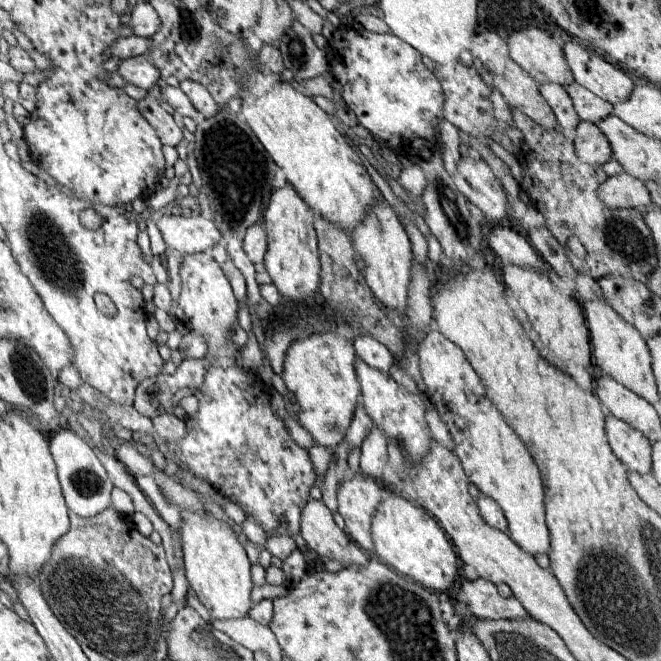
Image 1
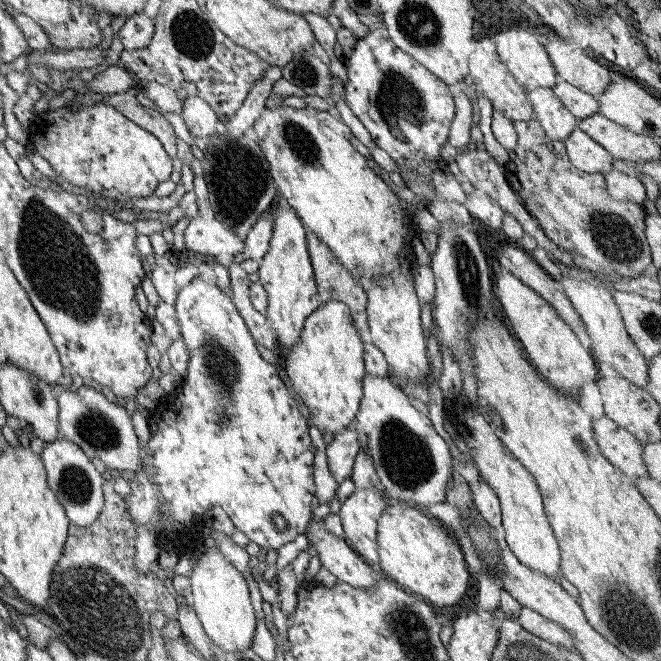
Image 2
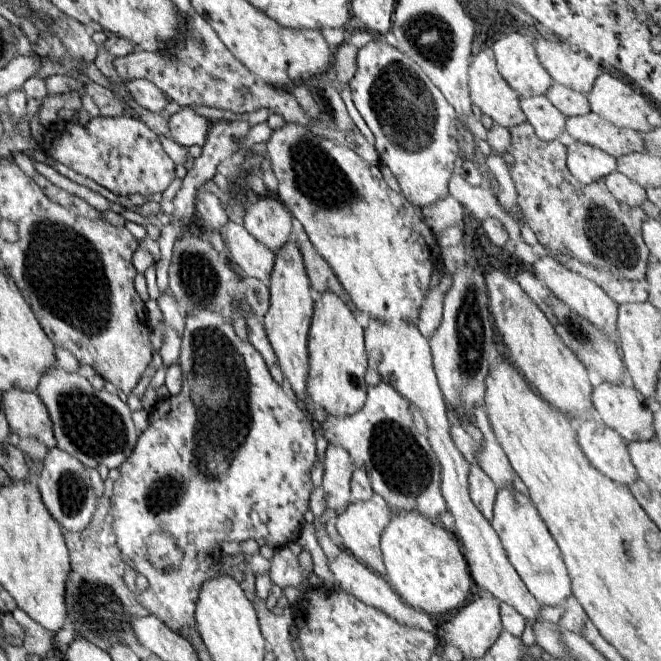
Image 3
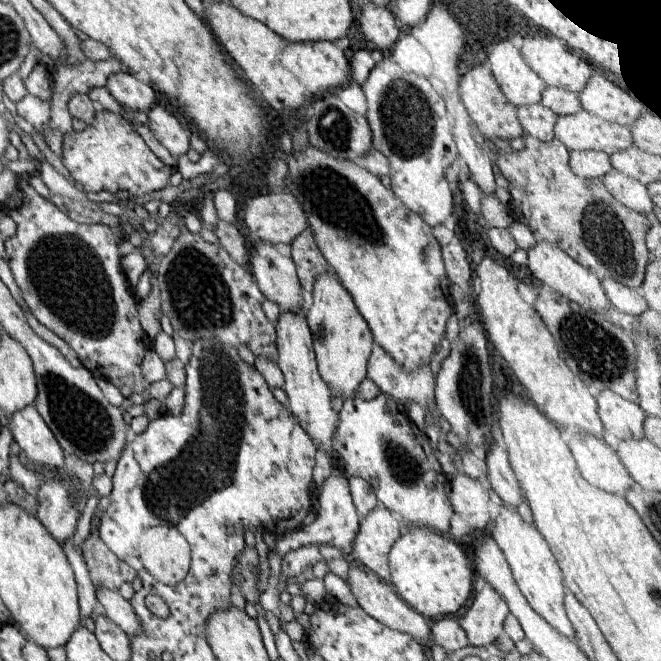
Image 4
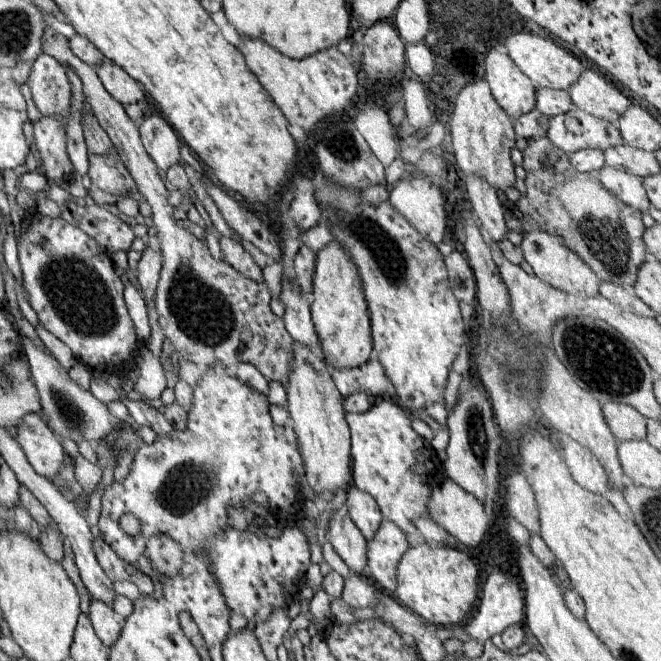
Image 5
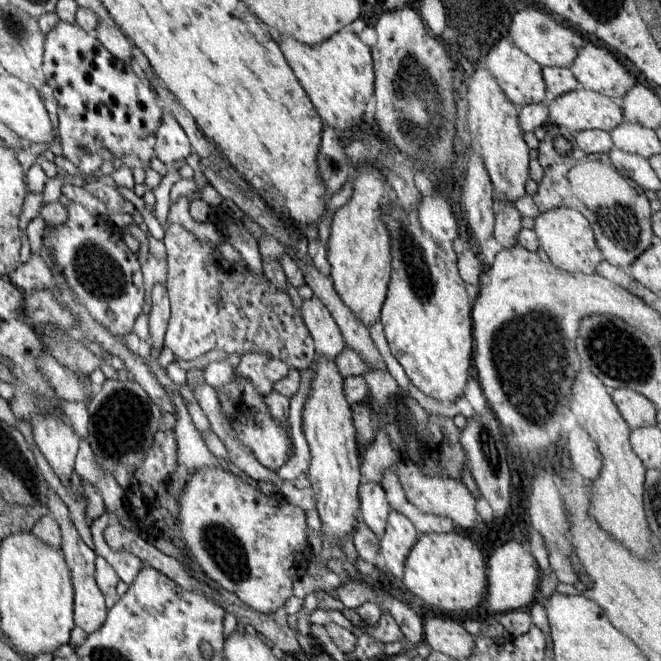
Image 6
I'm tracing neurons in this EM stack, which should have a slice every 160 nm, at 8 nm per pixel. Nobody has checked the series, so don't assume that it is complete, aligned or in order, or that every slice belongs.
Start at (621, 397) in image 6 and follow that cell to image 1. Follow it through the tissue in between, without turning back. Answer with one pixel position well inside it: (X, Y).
(623, 403)

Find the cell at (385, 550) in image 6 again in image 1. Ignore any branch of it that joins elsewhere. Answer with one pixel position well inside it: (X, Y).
(358, 499)

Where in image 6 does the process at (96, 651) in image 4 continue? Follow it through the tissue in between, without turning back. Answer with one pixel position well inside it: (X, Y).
(90, 610)

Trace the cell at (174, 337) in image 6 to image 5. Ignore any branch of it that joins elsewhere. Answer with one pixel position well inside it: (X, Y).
(212, 315)

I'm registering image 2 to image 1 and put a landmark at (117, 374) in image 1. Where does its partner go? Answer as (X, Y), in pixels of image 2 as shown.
(117, 374)

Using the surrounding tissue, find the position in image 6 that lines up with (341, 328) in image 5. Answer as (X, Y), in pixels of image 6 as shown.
(349, 302)

